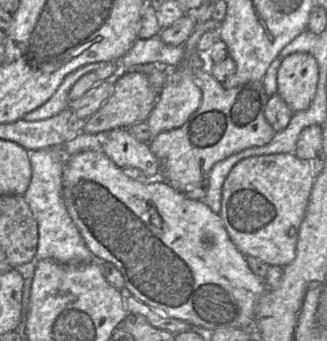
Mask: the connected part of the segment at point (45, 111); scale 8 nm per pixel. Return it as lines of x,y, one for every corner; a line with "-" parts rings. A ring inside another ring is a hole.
107,62
90,63
69,73
54,94
41,106
25,114
22,119
26,121
44,120
61,113
69,106
69,91
72,86
84,75
104,67

